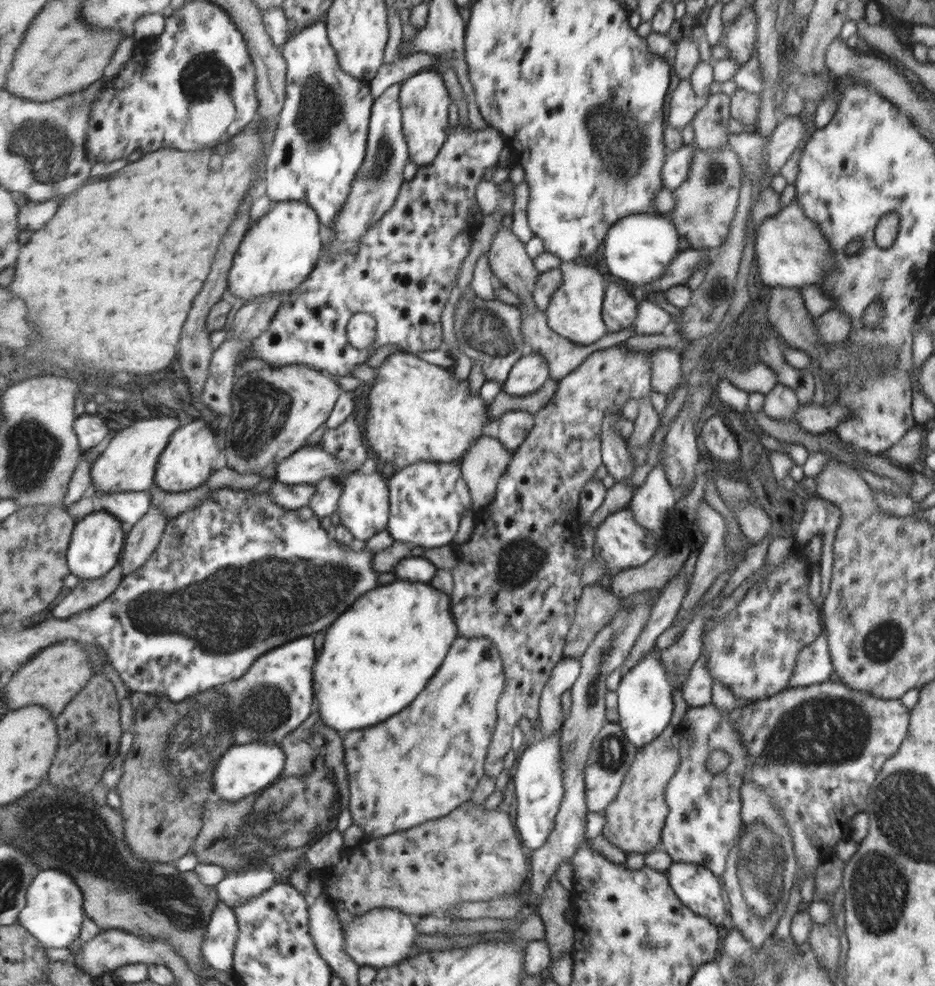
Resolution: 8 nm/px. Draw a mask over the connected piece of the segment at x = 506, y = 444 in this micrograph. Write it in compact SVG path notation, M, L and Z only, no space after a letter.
M507 411L498 418L496 439L507 450L514 452L534 424L534 415L525 411Z

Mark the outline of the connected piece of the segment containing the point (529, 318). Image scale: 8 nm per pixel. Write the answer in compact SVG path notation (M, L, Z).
M532 306L530 311L526 308L519 308L521 312L521 328L518 330L518 341L527 344L531 348L531 353L537 353L541 355L547 366L549 366L549 376L552 380L560 381L566 374L569 374L571 370L575 370L579 364L594 350L603 349L605 346L622 345L622 343L633 334L633 324L625 330L619 330L619 332L608 331L604 336L598 338L595 342L587 345L576 345L570 340L559 336L556 332L553 332L546 324L546 316L539 311L536 306Z

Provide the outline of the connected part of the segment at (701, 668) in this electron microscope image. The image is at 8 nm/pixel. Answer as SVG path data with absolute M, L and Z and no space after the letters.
M700 652L700 656L691 665L683 681L680 692L687 708L711 704L712 678L705 667L705 661L707 661L706 653Z

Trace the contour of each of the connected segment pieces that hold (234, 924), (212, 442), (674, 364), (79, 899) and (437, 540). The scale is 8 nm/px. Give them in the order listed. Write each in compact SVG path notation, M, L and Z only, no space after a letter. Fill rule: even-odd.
M220 901L203 939L203 956L215 970L234 968L234 954L239 939L239 920L233 907Z
M195 419L186 425L181 425L171 442L163 451L158 464L158 472L155 475L155 486L165 492L181 492L199 488L209 480L211 462L222 447L221 436L218 436L203 419Z
M656 348L644 353L650 358L651 389L662 395L674 393L684 382L680 354L667 348Z
M45 870L35 877L29 890L27 891L27 908L20 914L21 924L46 948L69 948L81 934L83 920L86 911L84 910L84 893L82 887L75 882L73 876L59 872L59 870Z
M417 462L402 469L389 469L387 488L388 533L394 541L409 543L423 550L437 548L456 539L463 513L473 506L456 462Z

